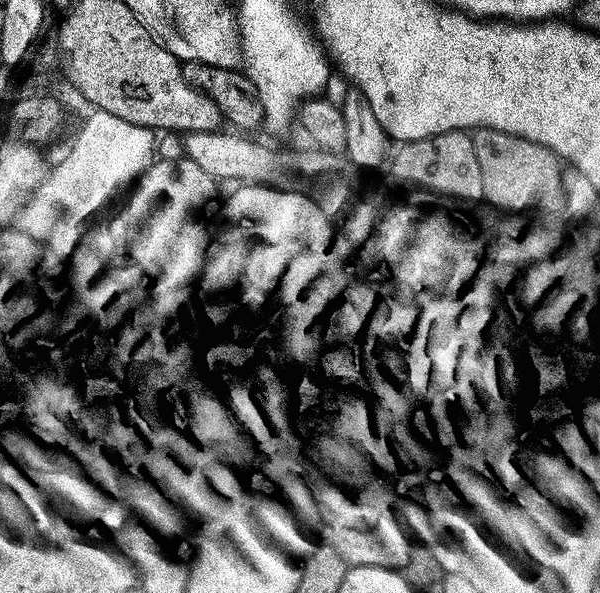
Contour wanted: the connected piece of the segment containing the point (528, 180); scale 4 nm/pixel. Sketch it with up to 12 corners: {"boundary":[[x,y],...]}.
{"boundary":[[477,129],[487,201],[558,210],[566,177],[552,150]]}

